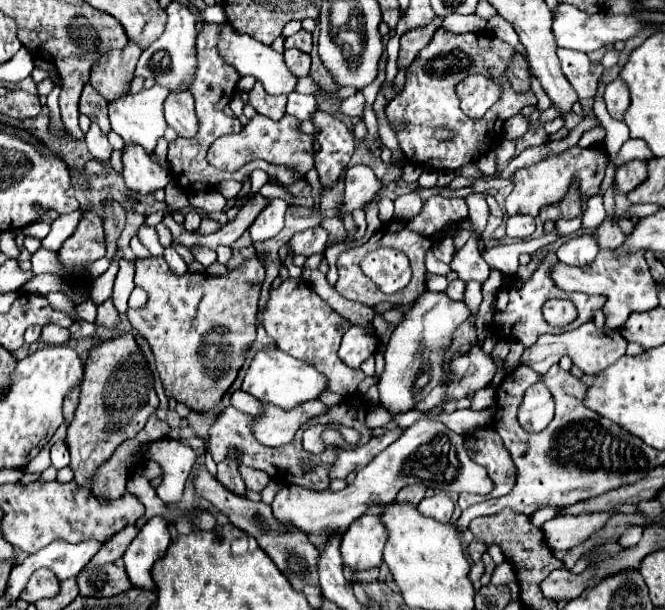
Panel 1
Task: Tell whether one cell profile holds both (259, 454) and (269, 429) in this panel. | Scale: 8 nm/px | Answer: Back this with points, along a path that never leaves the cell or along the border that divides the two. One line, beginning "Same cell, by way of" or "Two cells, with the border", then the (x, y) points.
Two cells, with the border (253, 419), (251, 426), (253, 434), (255, 434), (256, 439), (261, 444), (267, 446), (287, 445), (294, 440), (296, 433), (299, 432)

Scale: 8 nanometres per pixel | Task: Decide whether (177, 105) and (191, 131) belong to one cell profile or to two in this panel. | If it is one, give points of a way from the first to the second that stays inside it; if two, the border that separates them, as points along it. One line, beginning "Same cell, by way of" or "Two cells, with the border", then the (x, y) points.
Same cell, by way of (181, 118)

